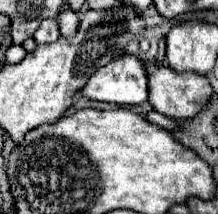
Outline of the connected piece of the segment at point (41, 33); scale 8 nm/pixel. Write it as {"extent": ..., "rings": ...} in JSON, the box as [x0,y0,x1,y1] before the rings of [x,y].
{"extent":[33,19,59,45],"rings":[[[45,19],[45,23],[39,25],[39,29],[35,31],[33,39],[37,41],[37,45],[47,45],[47,43],[55,43],[59,39],[59,25],[53,19]]]}

